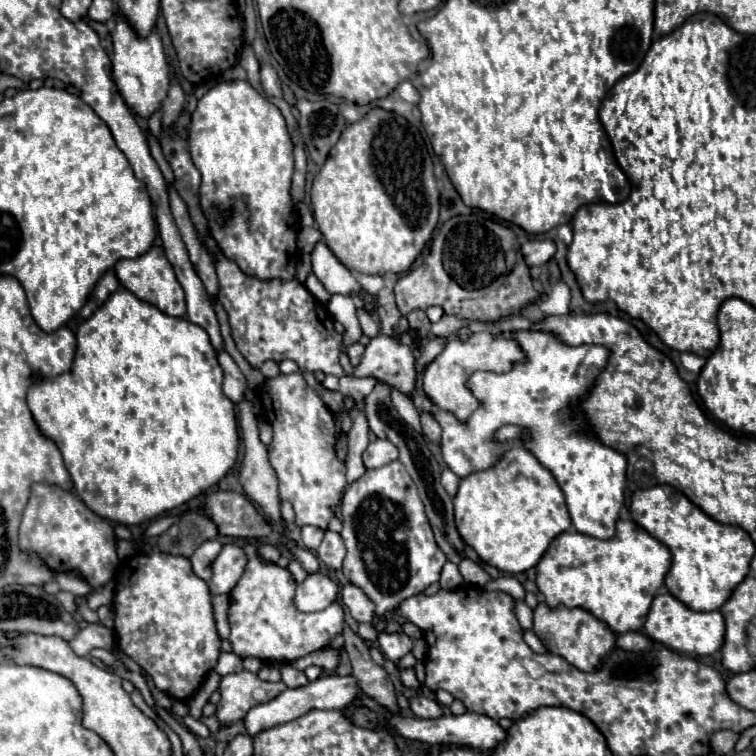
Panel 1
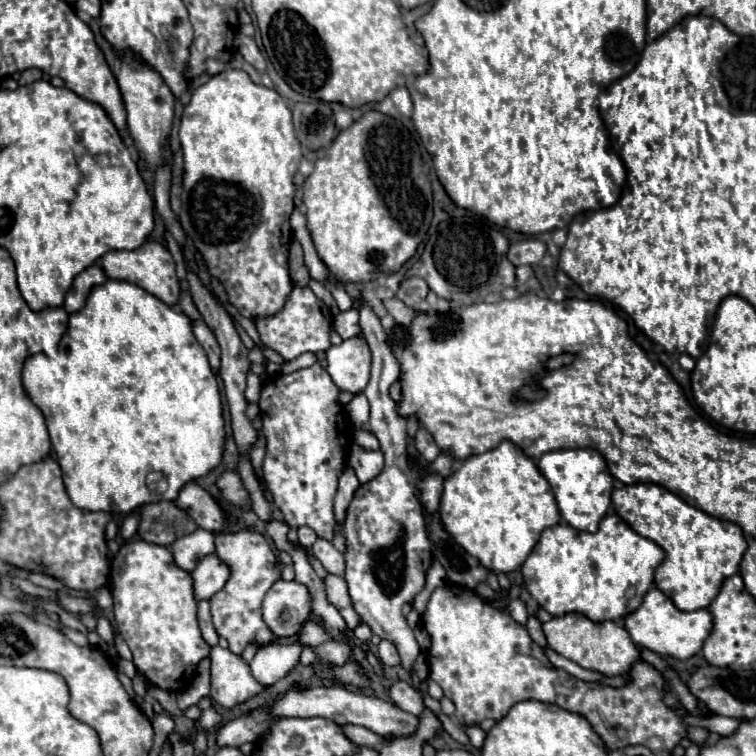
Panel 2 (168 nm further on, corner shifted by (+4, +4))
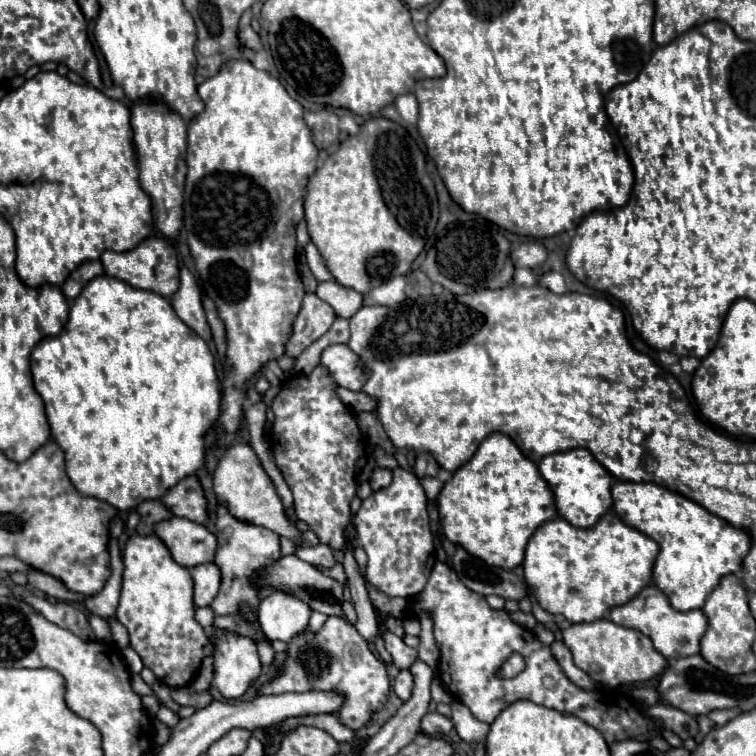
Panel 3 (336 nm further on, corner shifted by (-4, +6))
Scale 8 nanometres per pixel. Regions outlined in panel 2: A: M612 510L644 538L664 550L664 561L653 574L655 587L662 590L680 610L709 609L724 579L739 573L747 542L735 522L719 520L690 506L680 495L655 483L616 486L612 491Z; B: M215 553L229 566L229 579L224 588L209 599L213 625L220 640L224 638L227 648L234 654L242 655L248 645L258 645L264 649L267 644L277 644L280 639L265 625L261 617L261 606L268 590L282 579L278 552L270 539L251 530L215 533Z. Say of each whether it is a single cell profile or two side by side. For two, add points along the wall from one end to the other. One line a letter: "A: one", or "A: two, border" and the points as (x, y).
A: one
B: one

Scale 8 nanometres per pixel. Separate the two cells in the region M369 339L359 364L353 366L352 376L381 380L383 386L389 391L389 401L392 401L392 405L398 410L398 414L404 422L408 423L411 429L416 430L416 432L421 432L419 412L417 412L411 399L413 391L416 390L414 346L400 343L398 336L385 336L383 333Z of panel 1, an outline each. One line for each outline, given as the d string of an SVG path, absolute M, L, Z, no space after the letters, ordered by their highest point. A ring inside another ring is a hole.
M383 333L369 339L359 364L353 366L352 376L381 380L412 396L416 390L414 346L400 343L398 336Z
M383 383L383 386L389 391L389 401L392 401L392 405L398 410L398 414L400 414L404 422L408 423L411 429L416 430L416 432L421 432L419 412L414 407L411 396L402 394L400 390L397 390L389 383Z

